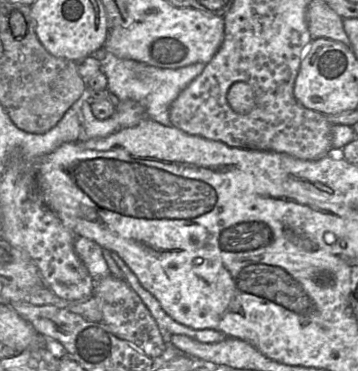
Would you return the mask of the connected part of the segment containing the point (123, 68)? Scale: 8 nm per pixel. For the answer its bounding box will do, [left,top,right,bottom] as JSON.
[101,53,206,126]

